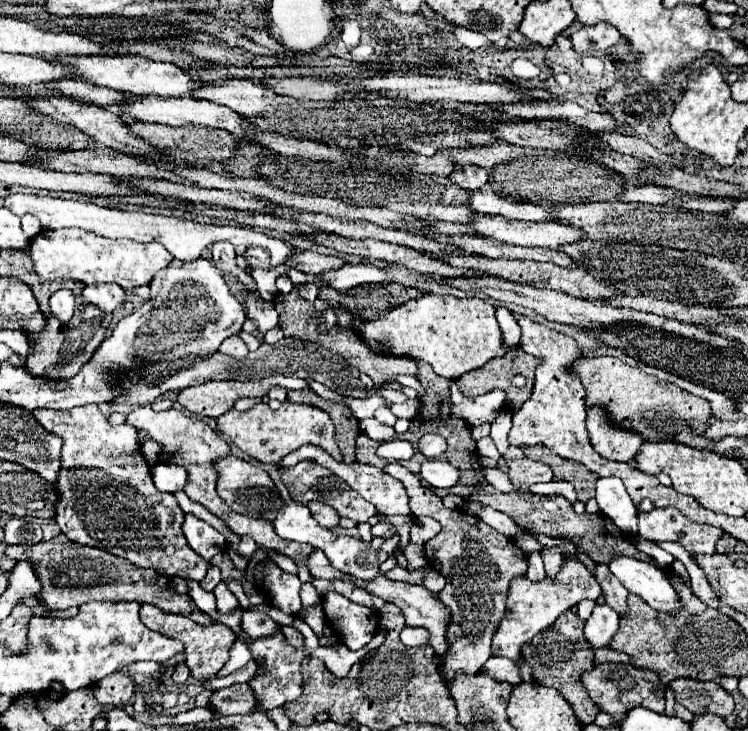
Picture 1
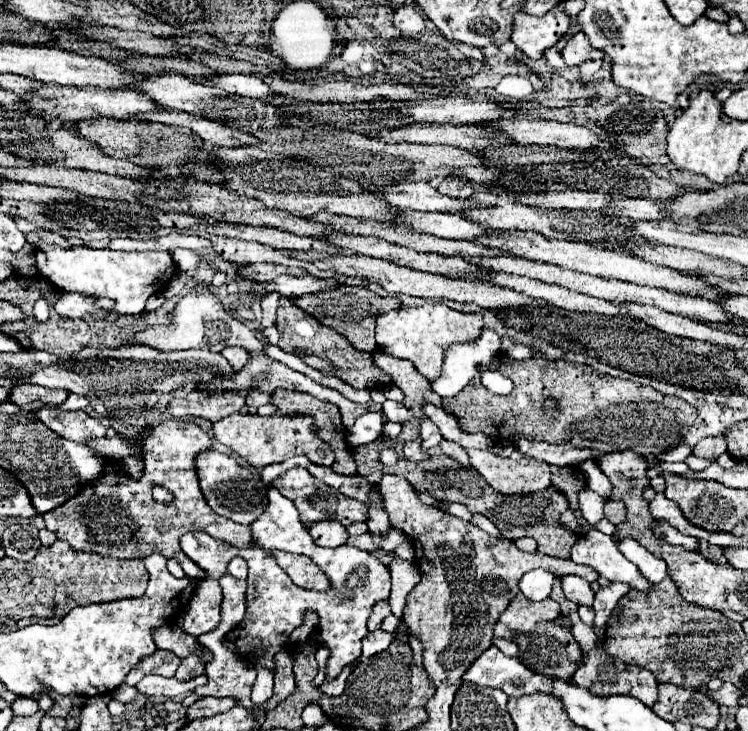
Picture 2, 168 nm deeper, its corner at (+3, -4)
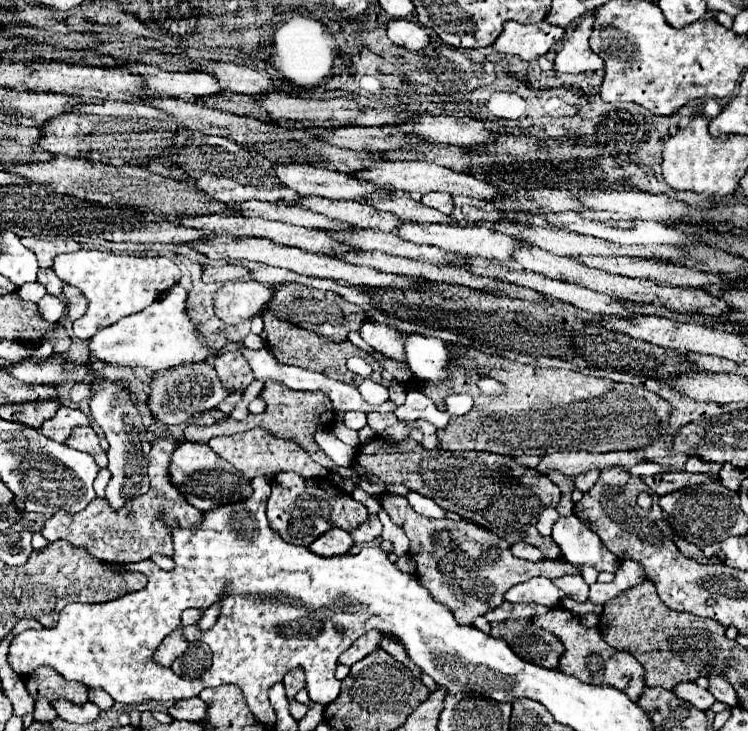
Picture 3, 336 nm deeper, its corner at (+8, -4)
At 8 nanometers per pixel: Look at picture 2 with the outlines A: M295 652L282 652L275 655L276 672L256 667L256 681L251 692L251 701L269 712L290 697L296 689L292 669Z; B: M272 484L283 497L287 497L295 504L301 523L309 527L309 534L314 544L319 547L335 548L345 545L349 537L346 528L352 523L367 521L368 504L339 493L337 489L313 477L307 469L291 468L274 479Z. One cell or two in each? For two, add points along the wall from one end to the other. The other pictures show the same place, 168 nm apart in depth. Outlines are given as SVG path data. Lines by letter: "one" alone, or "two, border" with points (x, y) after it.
A: two, border (274, 672), (273, 692), (260, 705)
B: two, border (309, 527), (319, 520), (332, 519), (339, 522), (345, 528)

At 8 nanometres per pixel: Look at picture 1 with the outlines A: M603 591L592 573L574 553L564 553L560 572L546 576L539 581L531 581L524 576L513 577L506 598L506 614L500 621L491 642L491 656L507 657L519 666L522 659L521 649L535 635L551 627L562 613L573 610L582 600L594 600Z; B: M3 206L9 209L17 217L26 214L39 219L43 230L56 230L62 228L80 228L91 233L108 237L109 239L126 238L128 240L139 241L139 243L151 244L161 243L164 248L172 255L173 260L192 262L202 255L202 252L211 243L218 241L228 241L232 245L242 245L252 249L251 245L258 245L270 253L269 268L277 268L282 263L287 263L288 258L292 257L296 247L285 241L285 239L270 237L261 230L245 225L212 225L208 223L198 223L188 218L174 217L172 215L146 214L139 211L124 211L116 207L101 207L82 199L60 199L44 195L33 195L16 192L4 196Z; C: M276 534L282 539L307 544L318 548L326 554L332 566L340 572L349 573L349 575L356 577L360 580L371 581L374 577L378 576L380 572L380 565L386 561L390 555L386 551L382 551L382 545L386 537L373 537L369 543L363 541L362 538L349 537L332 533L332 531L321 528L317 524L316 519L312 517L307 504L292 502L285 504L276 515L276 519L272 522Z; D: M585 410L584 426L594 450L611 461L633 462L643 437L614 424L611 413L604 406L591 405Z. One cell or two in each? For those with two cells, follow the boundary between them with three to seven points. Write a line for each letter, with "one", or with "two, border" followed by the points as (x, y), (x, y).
A: one
B: one
C: one
D: one

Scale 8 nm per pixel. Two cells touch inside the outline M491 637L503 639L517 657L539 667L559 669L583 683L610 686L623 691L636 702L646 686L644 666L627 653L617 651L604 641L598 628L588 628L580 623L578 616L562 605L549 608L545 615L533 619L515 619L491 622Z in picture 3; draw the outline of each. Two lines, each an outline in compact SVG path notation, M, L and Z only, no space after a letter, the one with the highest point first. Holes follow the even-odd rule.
M562 605L549 608L545 615L531 620L537 627L554 634L564 644L565 650L559 662L559 671L565 675L572 675L589 685L610 686L623 691L634 702L642 696L644 688L647 687L644 680L644 666L630 653L617 651L608 645L598 628L588 628L582 625L578 616L563 608Z
M530 619L491 622L491 637L503 639L517 657L539 667L558 669L564 644Z

